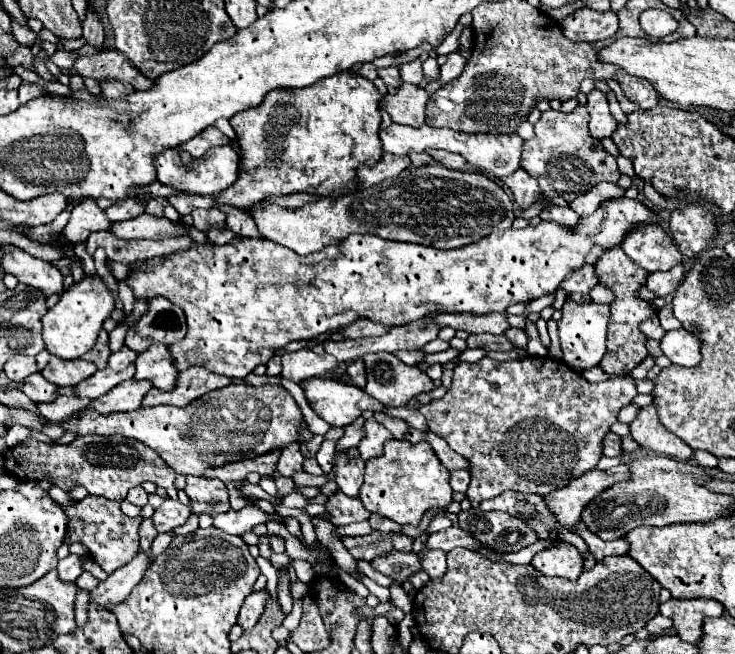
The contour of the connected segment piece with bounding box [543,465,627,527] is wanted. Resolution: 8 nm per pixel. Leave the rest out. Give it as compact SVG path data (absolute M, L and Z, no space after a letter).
M619 465L607 471L591 469L583 473L579 479L573 479L571 483L567 483L565 487L551 491L543 499L547 503L547 509L555 515L555 519L563 527L573 527L579 521L583 507L595 495L599 495L599 491L605 491L607 487L623 479L627 479L627 465Z

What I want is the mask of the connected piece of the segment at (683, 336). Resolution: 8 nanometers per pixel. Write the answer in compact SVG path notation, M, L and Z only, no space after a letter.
M685 329L667 331L661 339L661 351L671 359L671 363L681 367L695 367L701 361L699 341Z

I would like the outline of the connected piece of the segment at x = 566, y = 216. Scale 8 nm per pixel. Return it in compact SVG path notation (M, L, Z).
M547 207L539 217L543 221L555 221L569 229L575 229L579 223L579 215L575 211L571 211L569 207Z

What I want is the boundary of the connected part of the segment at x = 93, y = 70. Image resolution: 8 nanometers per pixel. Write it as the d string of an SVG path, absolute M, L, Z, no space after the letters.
M107 49L98 54L77 57L74 67L81 77L119 79L119 81L131 83L135 89L149 89L153 85L153 81L143 77L139 69L135 69L119 51Z

